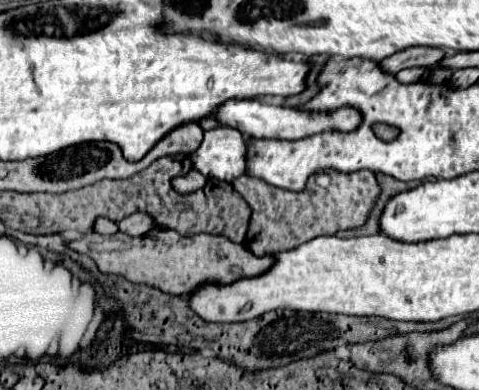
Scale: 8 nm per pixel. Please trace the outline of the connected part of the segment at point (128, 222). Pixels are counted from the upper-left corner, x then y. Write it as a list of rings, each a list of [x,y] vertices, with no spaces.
[[[139,213],[139,217],[125,217],[123,221],[119,221],[119,231],[133,235],[133,237],[145,235],[151,229],[155,229],[155,223],[149,213]]]

